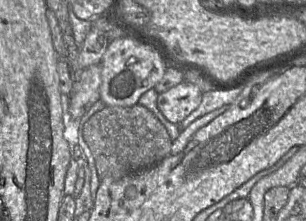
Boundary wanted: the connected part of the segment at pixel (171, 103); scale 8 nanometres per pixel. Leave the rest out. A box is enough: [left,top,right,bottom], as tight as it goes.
[157,81,202,124]

